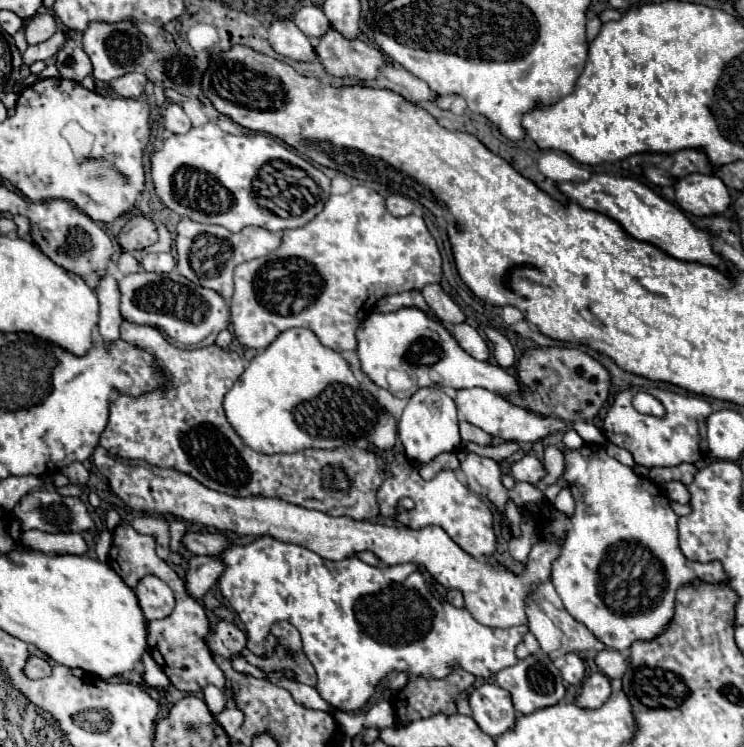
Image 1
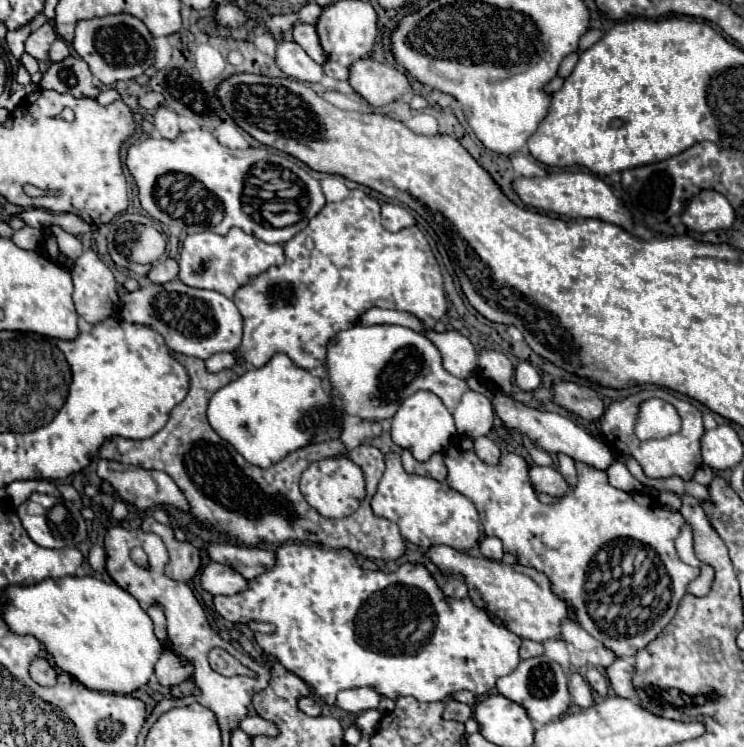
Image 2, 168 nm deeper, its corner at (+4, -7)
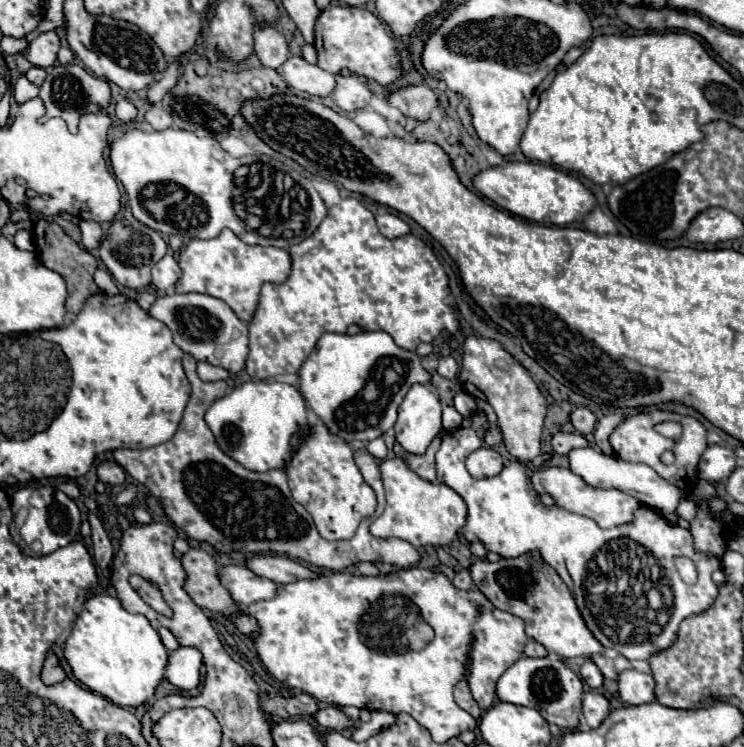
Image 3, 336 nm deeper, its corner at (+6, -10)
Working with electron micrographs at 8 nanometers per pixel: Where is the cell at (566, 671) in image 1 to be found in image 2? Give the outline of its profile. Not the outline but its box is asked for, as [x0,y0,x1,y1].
[569,673,593,709]

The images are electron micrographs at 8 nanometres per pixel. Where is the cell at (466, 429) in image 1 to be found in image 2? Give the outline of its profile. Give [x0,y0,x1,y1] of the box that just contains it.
[473,437,501,465]

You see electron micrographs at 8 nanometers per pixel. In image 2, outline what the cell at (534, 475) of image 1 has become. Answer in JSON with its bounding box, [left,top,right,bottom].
[529,465,571,497]

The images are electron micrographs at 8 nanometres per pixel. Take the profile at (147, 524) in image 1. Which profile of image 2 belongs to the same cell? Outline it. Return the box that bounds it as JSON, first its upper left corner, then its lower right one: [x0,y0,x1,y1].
[141,515,201,583]

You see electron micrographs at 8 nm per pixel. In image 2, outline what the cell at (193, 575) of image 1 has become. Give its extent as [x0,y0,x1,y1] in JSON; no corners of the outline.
[201,563,247,595]

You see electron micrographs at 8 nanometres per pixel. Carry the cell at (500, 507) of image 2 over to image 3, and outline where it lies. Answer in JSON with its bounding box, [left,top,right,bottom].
[435,426,721,660]

